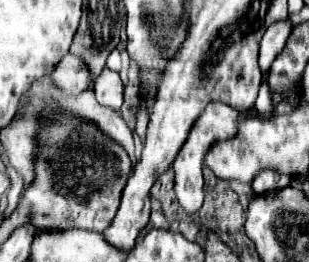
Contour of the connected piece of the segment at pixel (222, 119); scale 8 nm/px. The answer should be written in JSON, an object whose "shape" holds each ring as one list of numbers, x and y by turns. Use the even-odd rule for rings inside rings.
{"shape":[[216,102,216,104,210,104,206,106,202,118,198,118,198,122,194,124,194,130,190,130,190,138,184,142,184,146,180,148,174,164,172,164,172,170,174,170,174,176,176,176,176,184,174,184,174,190,176,190,176,196,180,200,180,206,188,212,188,214,194,214,198,212,198,208,202,206,202,200,204,200,204,192,202,192,202,186,204,186,204,180,202,180,202,162,204,162,204,156,206,152,212,148,212,144,220,142,220,140,228,140,228,138,234,138,238,134,238,122,242,118,260,118,260,120,268,120,272,118,274,114,268,112,268,114,260,114,260,112,238,112,234,108,230,108,228,104,222,104,222,102]]}

